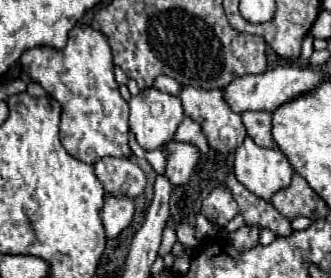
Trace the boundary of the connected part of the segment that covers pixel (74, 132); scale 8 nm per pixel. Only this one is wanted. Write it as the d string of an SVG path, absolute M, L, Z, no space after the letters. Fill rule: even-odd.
M76 24L68 34L64 50L32 48L22 54L20 62L28 76L60 102L60 142L70 156L86 164L96 164L104 156L132 156L128 144L128 102L118 92L112 52L100 30L94 30L90 24Z

